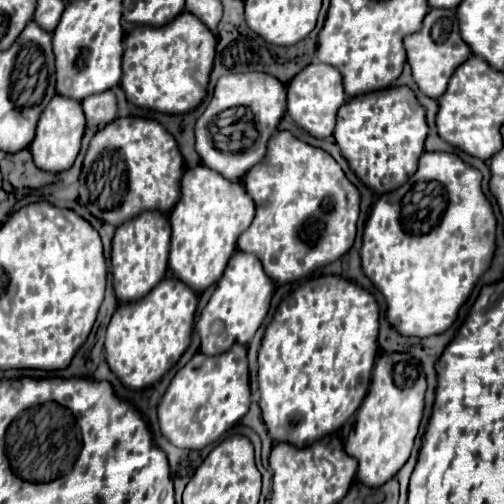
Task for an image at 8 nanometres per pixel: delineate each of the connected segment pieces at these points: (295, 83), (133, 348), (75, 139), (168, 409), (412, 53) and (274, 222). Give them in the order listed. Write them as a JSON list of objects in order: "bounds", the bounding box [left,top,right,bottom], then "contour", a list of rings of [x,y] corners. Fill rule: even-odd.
[{"bounds":[288,62,346,138],"contour":[[[324,62],[308,64],[288,82],[288,114],[298,126],[308,130],[316,138],[328,138],[334,132],[336,112],[344,104],[344,100],[346,94],[340,72]]]},{"bounds":[104,276,198,390],"contour":[[[176,276],[162,278],[154,286],[154,290],[148,296],[144,296],[142,300],[124,302],[124,304],[118,306],[118,310],[114,312],[114,316],[108,324],[108,330],[106,330],[104,350],[106,350],[106,362],[108,362],[110,370],[122,380],[122,384],[126,388],[140,390],[140,388],[152,386],[178,362],[178,358],[190,346],[196,306],[198,306],[198,294],[190,286],[186,286],[182,280],[178,280]]]},{"bounds":[28,94,86,172],"contour":[[[56,94],[52,98],[52,102],[48,102],[48,106],[44,108],[44,114],[40,116],[40,122],[36,128],[36,138],[32,140],[32,146],[28,146],[34,156],[34,164],[46,172],[68,170],[80,152],[84,122],[86,120],[84,120],[84,112],[82,112],[80,102]]]},{"bounds":[158,346,250,450],"contour":[[[232,346],[232,350],[218,356],[196,352],[192,360],[176,372],[158,404],[160,430],[178,448],[202,450],[230,430],[248,412],[248,406],[250,386],[246,346]]]},{"bounds":[404,8,472,98],"contour":[[[432,8],[422,22],[422,28],[416,34],[408,34],[404,38],[404,46],[408,52],[408,64],[412,68],[412,76],[418,84],[418,88],[430,96],[440,98],[448,86],[448,80],[456,66],[460,66],[472,52],[470,46],[460,38],[458,30],[458,18],[456,10],[444,10],[444,8]]]},{"bounds":[238,130,360,284],"contour":[[[278,130],[268,140],[268,154],[262,164],[256,164],[242,178],[246,192],[256,202],[256,218],[246,232],[238,238],[238,248],[248,254],[256,254],[266,274],[276,284],[286,284],[308,276],[314,268],[336,262],[346,254],[356,238],[356,222],[360,212],[360,192],[346,178],[340,164],[322,148],[298,140],[288,130]]]}]

